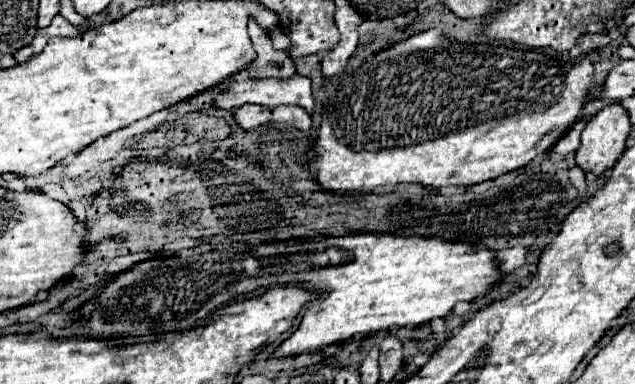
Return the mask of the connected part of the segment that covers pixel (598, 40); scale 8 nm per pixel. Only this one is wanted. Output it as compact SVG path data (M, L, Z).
M585 33L577 39L575 47L569 51L571 59L577 59L581 57L583 53L589 53L591 49L599 49L599 47L605 47L611 43L611 37L609 35L601 35L601 33Z

